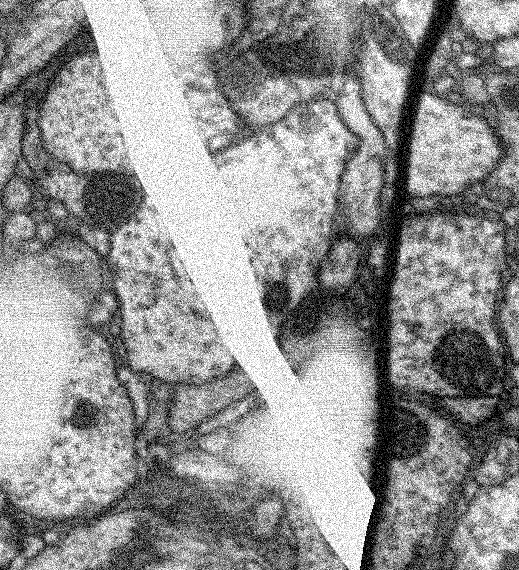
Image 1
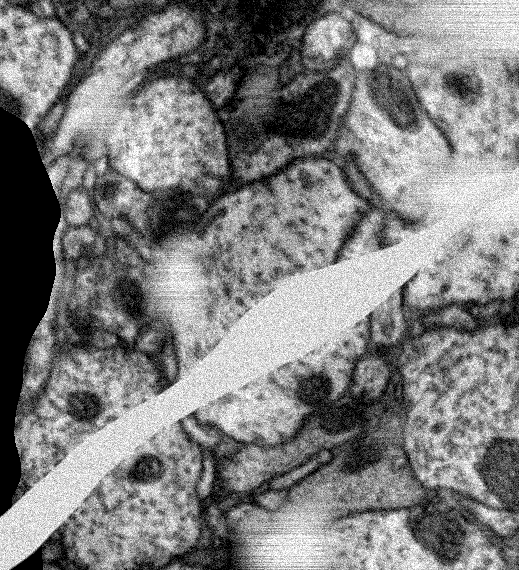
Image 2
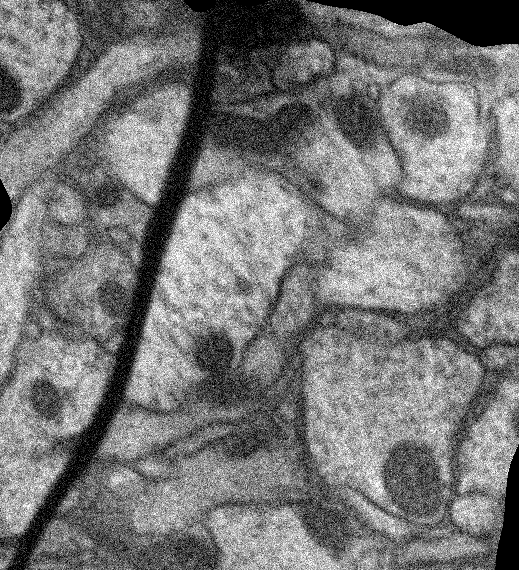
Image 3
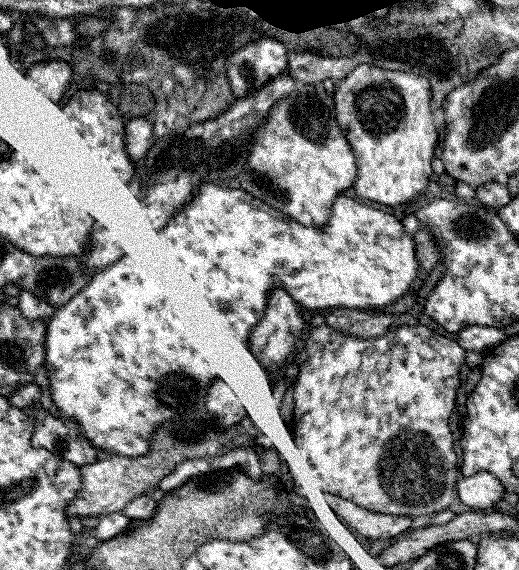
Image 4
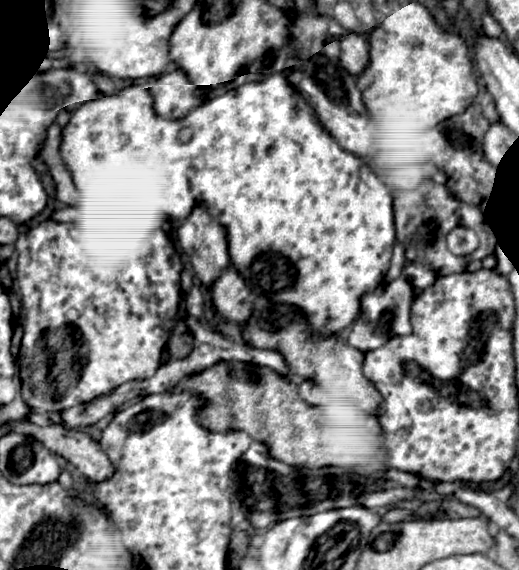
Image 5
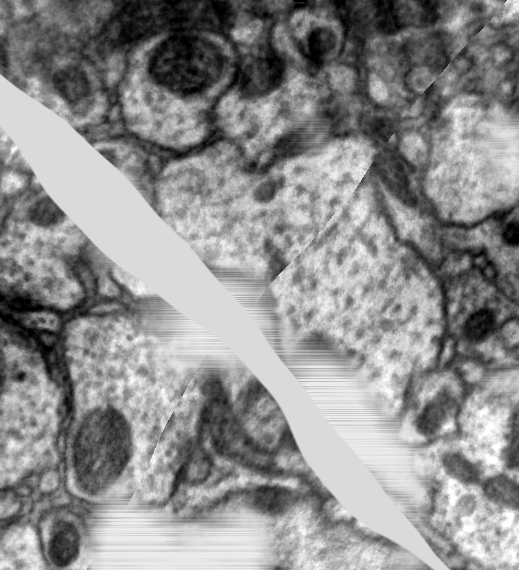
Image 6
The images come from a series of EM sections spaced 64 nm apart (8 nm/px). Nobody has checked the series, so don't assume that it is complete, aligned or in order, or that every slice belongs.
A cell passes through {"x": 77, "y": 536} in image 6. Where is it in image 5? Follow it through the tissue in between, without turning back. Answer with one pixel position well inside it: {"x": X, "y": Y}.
{"x": 21, "y": 460}

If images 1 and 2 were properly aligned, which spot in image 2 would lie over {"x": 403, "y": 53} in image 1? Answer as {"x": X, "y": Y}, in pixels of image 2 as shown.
{"x": 418, "y": 125}

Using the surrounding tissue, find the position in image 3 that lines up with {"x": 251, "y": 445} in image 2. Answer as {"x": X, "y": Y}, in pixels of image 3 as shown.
{"x": 145, "y": 411}

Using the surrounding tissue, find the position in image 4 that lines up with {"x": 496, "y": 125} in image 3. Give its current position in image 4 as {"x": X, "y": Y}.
{"x": 446, "y": 114}

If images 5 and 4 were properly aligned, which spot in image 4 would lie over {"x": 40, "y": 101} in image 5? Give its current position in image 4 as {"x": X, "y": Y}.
{"x": 468, "y": 233}

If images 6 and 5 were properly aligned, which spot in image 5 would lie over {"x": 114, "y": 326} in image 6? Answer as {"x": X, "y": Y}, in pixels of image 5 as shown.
{"x": 71, "y": 236}

